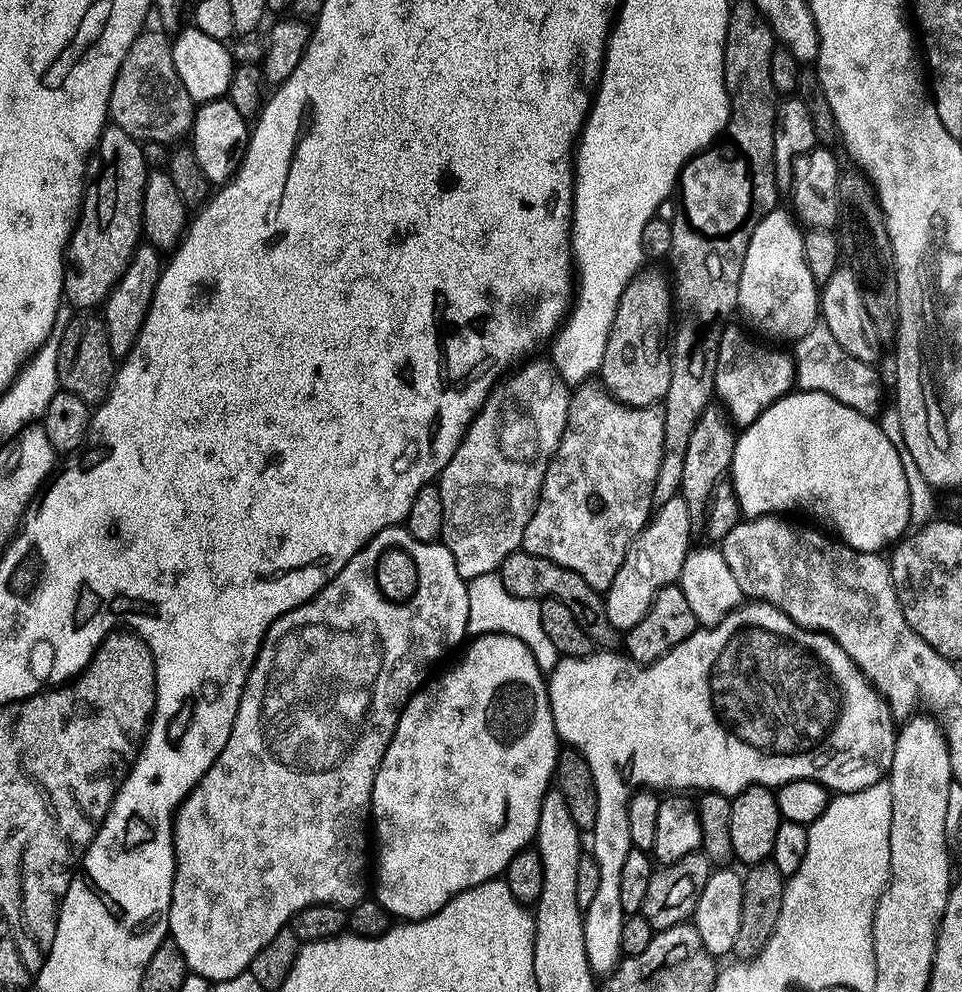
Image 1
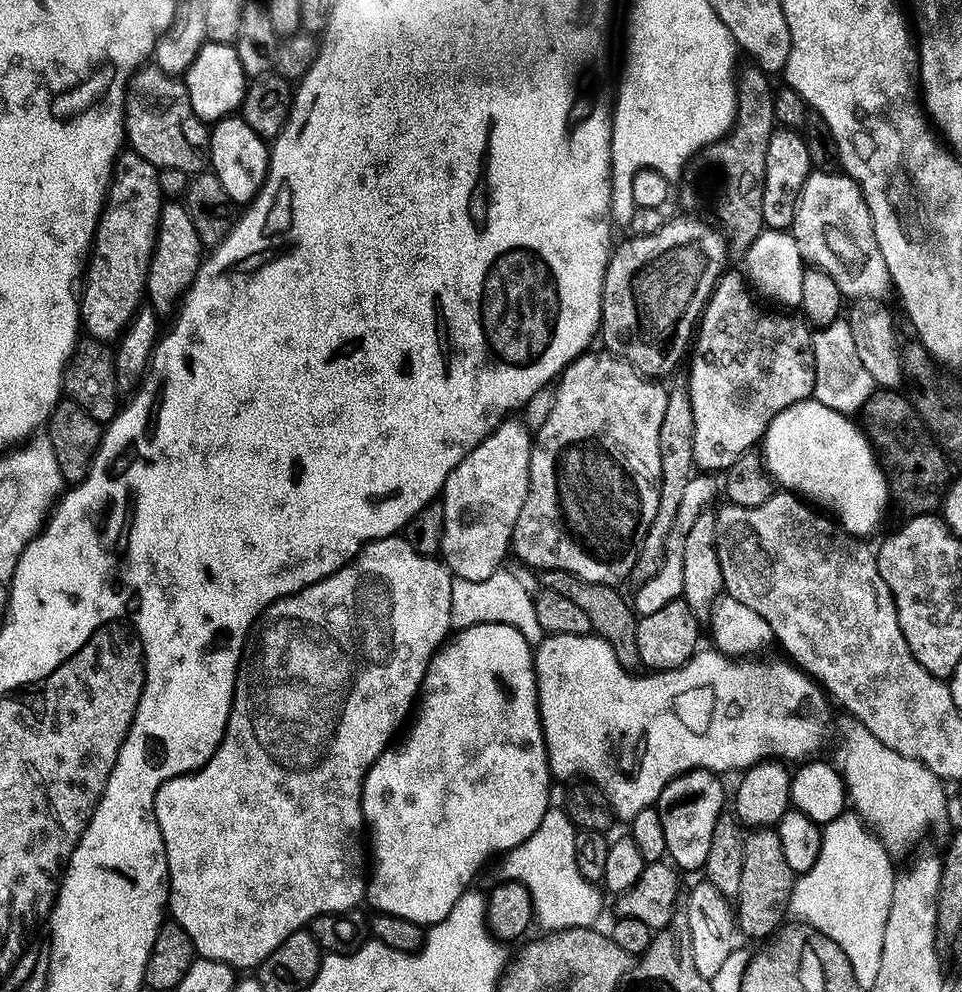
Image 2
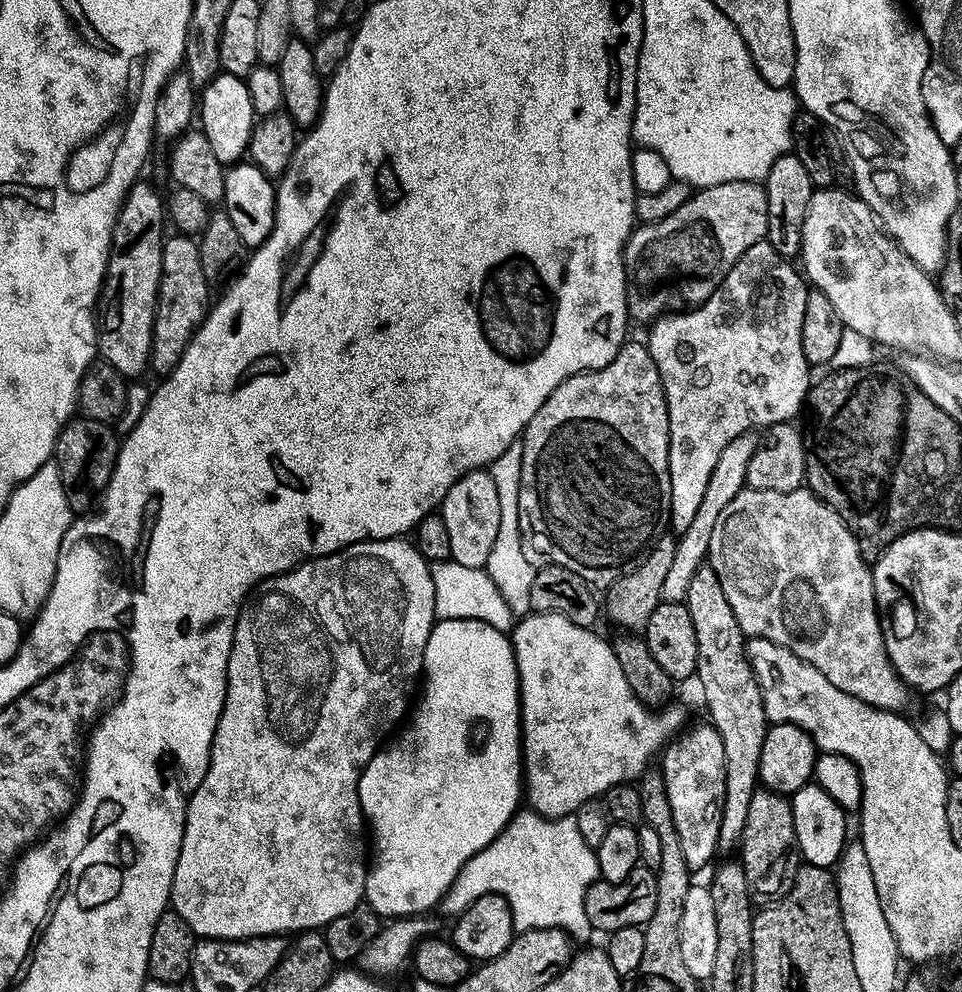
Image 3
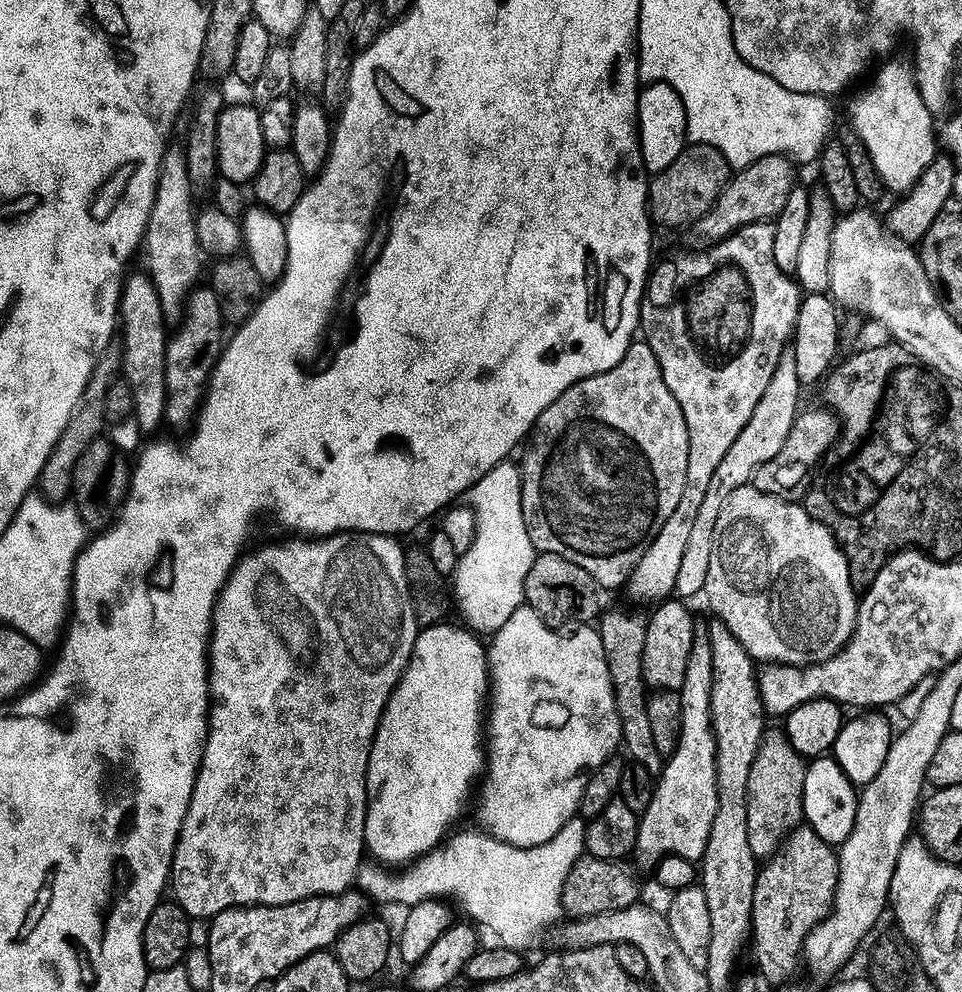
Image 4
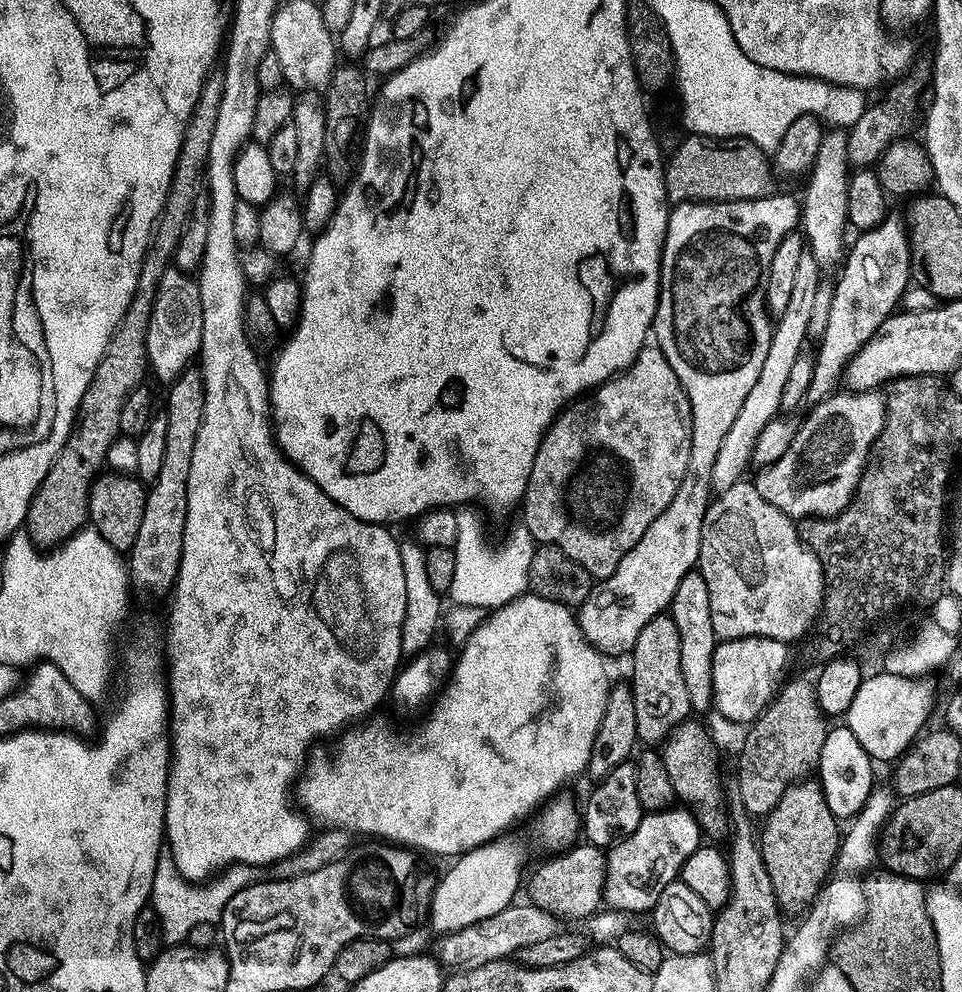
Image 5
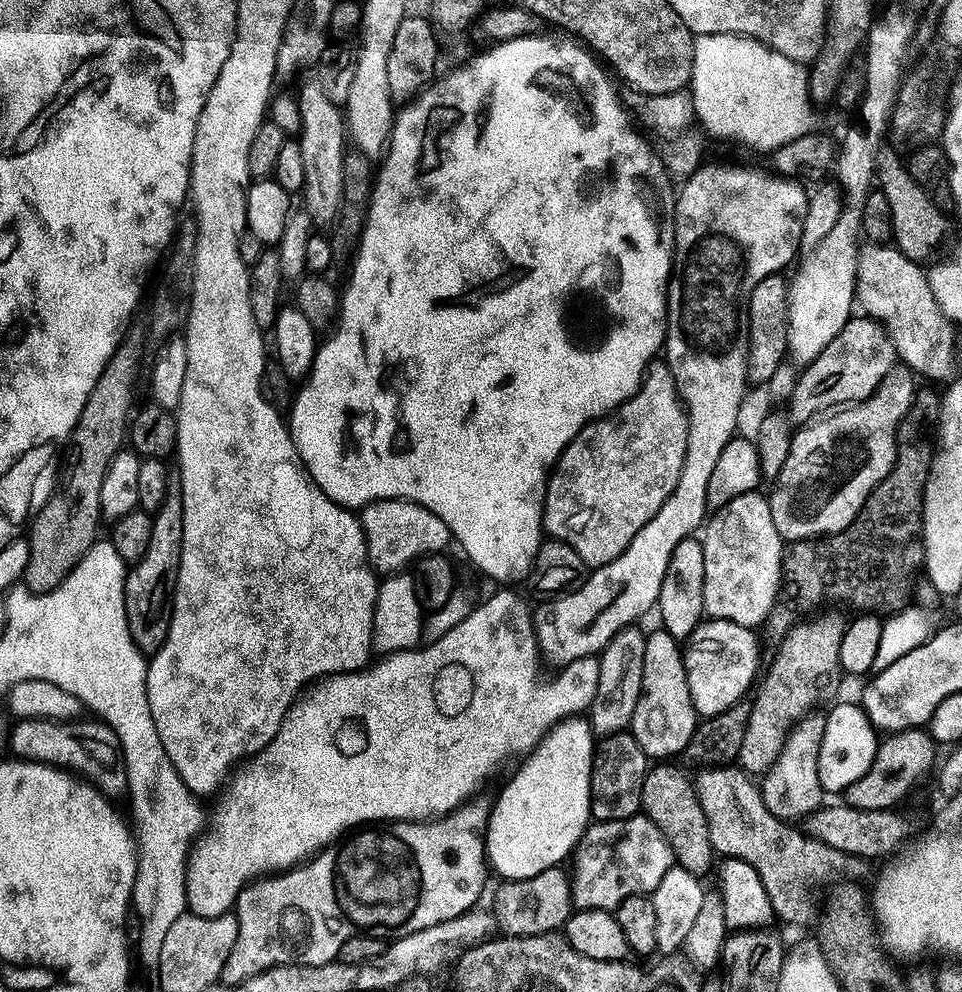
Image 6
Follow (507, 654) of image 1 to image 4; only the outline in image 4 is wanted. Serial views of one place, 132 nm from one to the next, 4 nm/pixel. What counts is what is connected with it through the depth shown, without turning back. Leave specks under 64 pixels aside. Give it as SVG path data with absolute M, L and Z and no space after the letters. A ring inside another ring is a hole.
M433 622L421 627L416 634L414 650L400 675L400 681L396 683L396 688L390 694L390 698L384 707L384 713L380 719L380 725L376 728L376 733L372 739L372 749L368 759L368 773L366 774L366 786L368 787L368 809L364 819L364 842L365 845L384 864L403 864L408 866L413 861L420 859L424 853L428 853L436 845L449 835L452 823L464 812L464 803L468 800L468 795L473 795L474 785L481 775L486 764L486 697L490 692L490 681L488 679L488 657L485 645L480 645L481 637L467 627L459 626L455 628L452 624L440 624Z

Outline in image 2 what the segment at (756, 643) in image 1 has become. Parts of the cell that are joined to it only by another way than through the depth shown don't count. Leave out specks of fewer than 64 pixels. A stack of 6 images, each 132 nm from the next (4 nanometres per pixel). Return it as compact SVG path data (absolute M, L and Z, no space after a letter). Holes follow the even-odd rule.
M546 628L536 633L530 644L530 671L532 673L532 702L536 705L536 733L540 735L540 757L544 759L544 771L549 777L557 776L565 780L565 785L571 786L579 782L595 784L597 788L607 793L615 803L620 803L627 810L635 810L651 805L656 796L661 793L663 784L677 771L683 771L693 765L711 767L722 773L744 769L759 757L769 754L798 762L815 755L823 746L824 740L832 731L832 708L828 706L829 697L825 689L818 684L802 668L789 661L769 658L766 662L742 662L730 660L719 649L699 649L690 662L674 670L660 672L651 678L628 676L626 670L618 662L610 642L604 636L585 630L554 630Z

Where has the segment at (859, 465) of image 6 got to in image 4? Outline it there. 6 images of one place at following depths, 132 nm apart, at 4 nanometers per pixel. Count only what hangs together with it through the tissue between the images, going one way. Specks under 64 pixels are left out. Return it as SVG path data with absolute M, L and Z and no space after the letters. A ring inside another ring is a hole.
M824 406L819 407L812 408L809 412L801 411L790 434L786 434L786 442L782 442L782 450L778 450L778 454L774 454L770 462L758 466L754 477L758 490L781 496L784 500L799 501L803 497L810 483L810 473L823 461L825 452L832 447L842 427L835 411Z

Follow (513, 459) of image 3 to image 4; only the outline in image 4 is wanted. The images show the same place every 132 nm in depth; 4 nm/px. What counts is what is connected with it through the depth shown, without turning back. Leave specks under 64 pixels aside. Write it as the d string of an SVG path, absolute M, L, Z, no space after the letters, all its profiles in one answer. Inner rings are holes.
M511 459L495 464L466 493L467 503L475 512L476 533L469 548L460 554L450 583L456 591L456 604L465 625L477 634L494 634L524 603L524 583L537 550L526 534L522 518L520 466Z

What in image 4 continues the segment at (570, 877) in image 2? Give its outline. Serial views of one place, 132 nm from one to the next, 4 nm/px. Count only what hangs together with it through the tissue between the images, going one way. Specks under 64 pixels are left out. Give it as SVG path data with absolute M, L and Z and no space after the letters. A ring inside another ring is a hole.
M575 816L550 842L530 848L514 847L480 830L453 833L413 861L404 874L389 878L365 863L356 876L356 886L382 904L411 906L454 896L462 909L496 934L503 947L524 952L538 945L544 932L563 917L561 890L569 871L585 853L586 828L585 821Z

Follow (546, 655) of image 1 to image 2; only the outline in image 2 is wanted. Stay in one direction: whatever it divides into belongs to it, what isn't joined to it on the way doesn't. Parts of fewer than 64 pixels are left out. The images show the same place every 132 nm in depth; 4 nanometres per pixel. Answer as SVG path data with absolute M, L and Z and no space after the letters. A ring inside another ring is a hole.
M499 570L485 579L465 579L451 573L448 577L447 614L452 628L471 624L505 624L525 638L535 637L541 631L539 622L534 618L534 610L529 593L520 589L521 581L511 571Z

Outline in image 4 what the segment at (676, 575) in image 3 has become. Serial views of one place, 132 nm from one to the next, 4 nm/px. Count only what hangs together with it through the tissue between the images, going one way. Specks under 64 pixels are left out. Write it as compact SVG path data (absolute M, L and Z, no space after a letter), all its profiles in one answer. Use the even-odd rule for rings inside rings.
M785 350L780 355L778 366L774 370L774 378L770 378L770 386L766 386L766 394L758 398L754 406L754 414L750 414L750 422L742 426L738 438L726 450L722 462L710 474L710 482L706 485L706 494L698 506L698 515L694 517L694 527L690 530L686 551L682 554L682 563L678 566L678 578L674 589L680 598L699 597L706 586L706 574L710 571L710 546L714 546L714 522L718 522L718 510L726 506L726 498L738 490L738 486L746 486L755 477L758 466L770 462L778 450L782 450L782 442L786 442L786 434L794 426L801 411L800 393L802 387L794 370L794 354Z

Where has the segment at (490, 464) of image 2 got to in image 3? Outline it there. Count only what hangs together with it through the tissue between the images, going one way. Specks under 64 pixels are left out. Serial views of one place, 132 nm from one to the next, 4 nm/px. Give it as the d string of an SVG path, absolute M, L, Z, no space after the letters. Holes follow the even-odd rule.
M476 469L457 479L444 495L440 515L449 531L453 563L471 569L485 567L501 521L498 490L491 473L485 469Z

